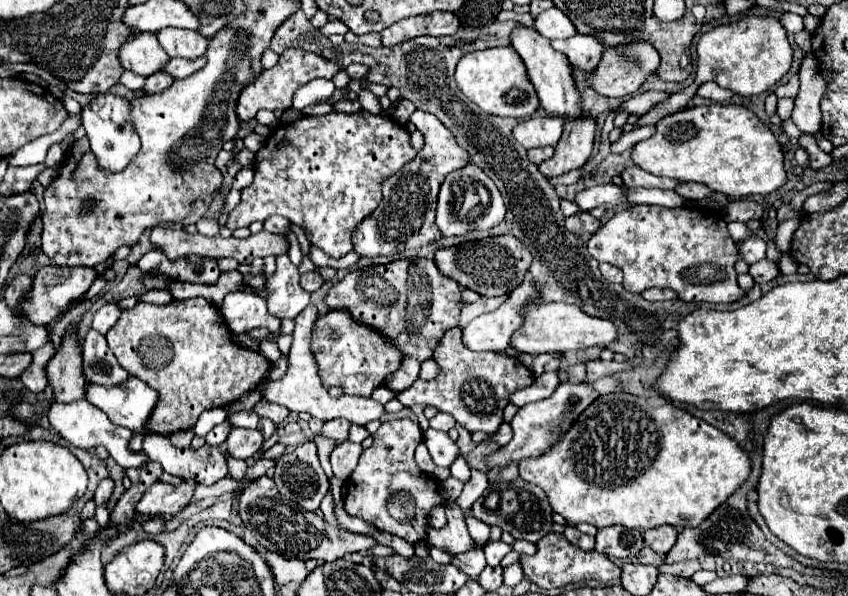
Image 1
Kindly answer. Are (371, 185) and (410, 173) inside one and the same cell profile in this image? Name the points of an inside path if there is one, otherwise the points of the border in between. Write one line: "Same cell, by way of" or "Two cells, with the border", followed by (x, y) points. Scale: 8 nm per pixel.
Two cells, with the border (372, 213), (379, 207), (382, 200), (382, 185), (385, 183), (385, 180), (388, 177), (394, 176), (407, 162), (414, 160), (418, 151)

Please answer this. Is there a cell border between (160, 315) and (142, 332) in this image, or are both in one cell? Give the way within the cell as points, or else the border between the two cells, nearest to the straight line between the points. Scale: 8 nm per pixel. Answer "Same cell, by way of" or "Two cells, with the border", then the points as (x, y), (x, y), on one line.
Same cell, by way of (152, 323)

